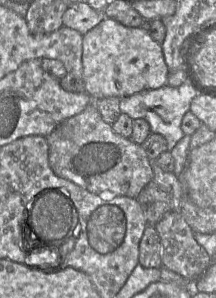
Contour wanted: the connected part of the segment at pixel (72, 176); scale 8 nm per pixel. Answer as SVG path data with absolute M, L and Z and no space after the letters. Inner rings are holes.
M94 101L81 113L61 123L46 139L49 165L53 172L100 197L126 196L137 199L143 188L153 180L151 160L141 145L115 133L111 125L102 119Z

